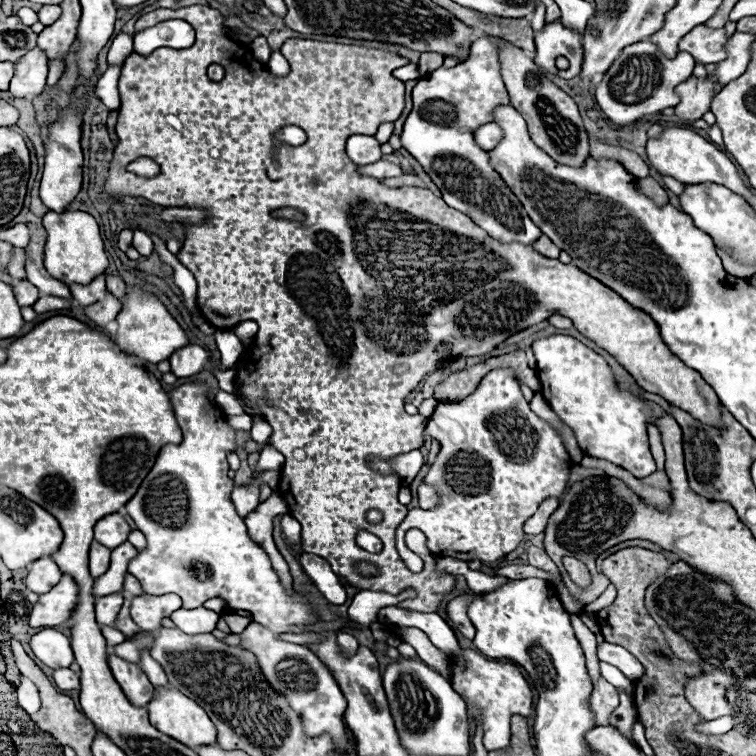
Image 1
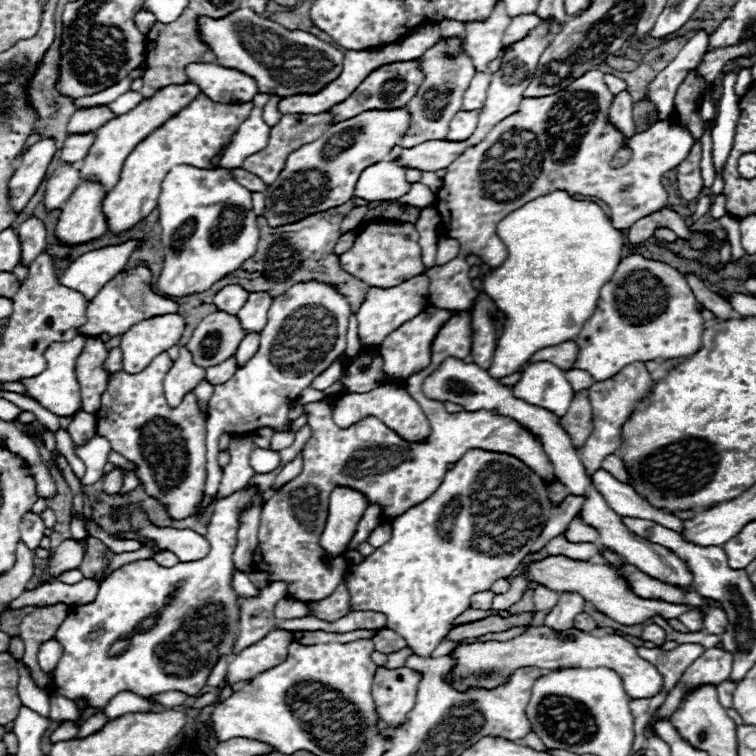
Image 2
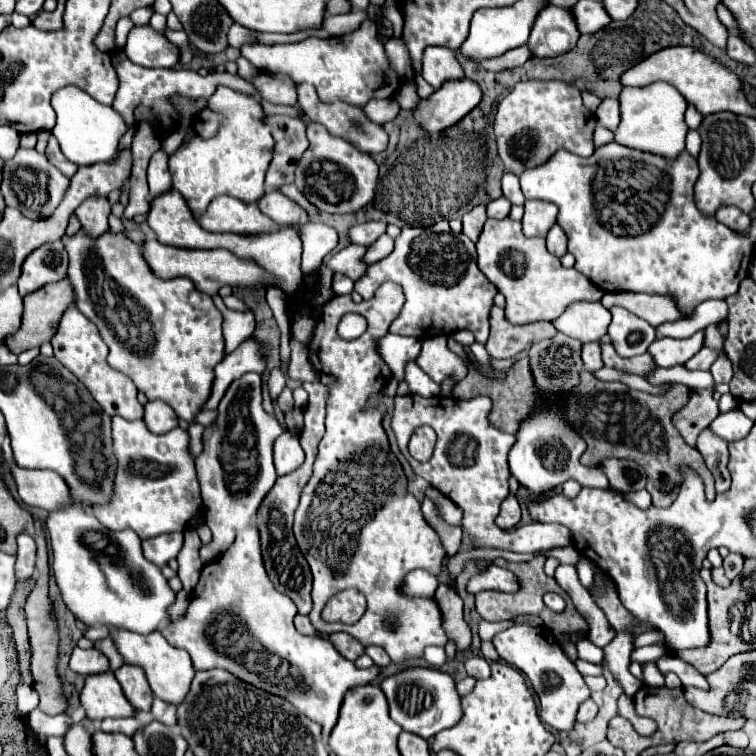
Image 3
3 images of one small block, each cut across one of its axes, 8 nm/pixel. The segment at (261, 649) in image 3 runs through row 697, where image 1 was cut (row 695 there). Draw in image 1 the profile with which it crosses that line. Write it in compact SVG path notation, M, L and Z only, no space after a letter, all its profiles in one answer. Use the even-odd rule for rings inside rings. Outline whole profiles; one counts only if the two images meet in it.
M250 622L248 628L240 634L242 644L240 648L254 652L260 672L264 680L286 698L288 704L292 704L292 710L296 710L302 720L302 730L308 738L316 738L322 734L330 734L332 738L332 752L346 752L348 750L348 736L346 736L346 724L344 724L344 712L346 712L346 698L332 676L332 672L326 668L326 664L306 646L292 644L278 638L278 632Z

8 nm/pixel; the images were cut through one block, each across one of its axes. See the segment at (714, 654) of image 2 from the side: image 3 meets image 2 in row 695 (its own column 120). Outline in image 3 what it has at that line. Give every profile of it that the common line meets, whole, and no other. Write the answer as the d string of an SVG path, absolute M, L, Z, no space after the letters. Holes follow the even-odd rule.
M124 664L122 668L116 670L116 678L124 690L124 696L128 698L128 702L136 710L136 714L150 712L154 696L152 696L152 690L144 678L144 672L138 670L138 666Z

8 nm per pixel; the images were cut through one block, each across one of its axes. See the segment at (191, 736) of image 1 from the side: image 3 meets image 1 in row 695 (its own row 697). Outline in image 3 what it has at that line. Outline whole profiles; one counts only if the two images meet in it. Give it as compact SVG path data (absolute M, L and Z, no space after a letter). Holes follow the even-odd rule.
M120 628L120 630L112 630L110 636L112 636L120 656L124 658L124 664L140 666L144 670L146 680L156 698L160 698L164 702L172 702L172 704L178 704L184 700L184 694L188 692L188 686L194 678L194 666L192 666L190 654L186 650L178 650L178 648L170 646L166 642L166 638L162 636L162 632L158 632L158 630L154 630L148 636L142 636L142 634L134 634L130 630Z

